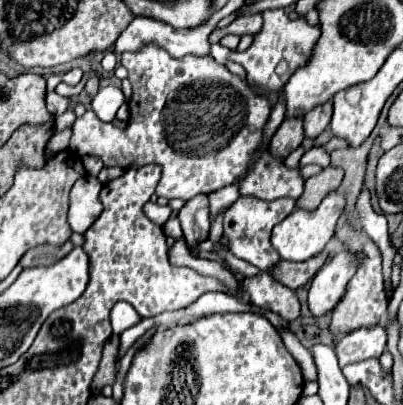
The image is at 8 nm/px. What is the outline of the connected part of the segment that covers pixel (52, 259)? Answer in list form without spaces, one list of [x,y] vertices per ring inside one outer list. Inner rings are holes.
[[[67,240],[63,246],[39,246],[31,248],[23,260],[19,260],[21,268],[31,268],[31,266],[51,266],[59,262],[63,256],[67,256],[73,250],[73,244]]]

